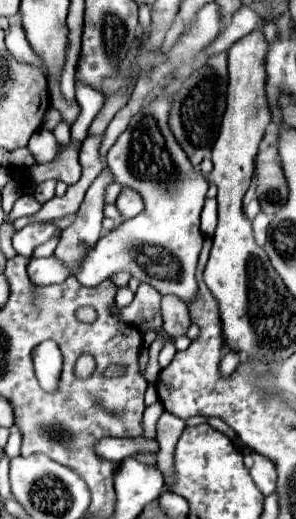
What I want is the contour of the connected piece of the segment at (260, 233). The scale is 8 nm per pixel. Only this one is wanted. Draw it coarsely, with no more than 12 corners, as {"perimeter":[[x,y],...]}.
{"perimeter":[[258,214],[254,220],[254,238],[262,246],[270,218]]}

